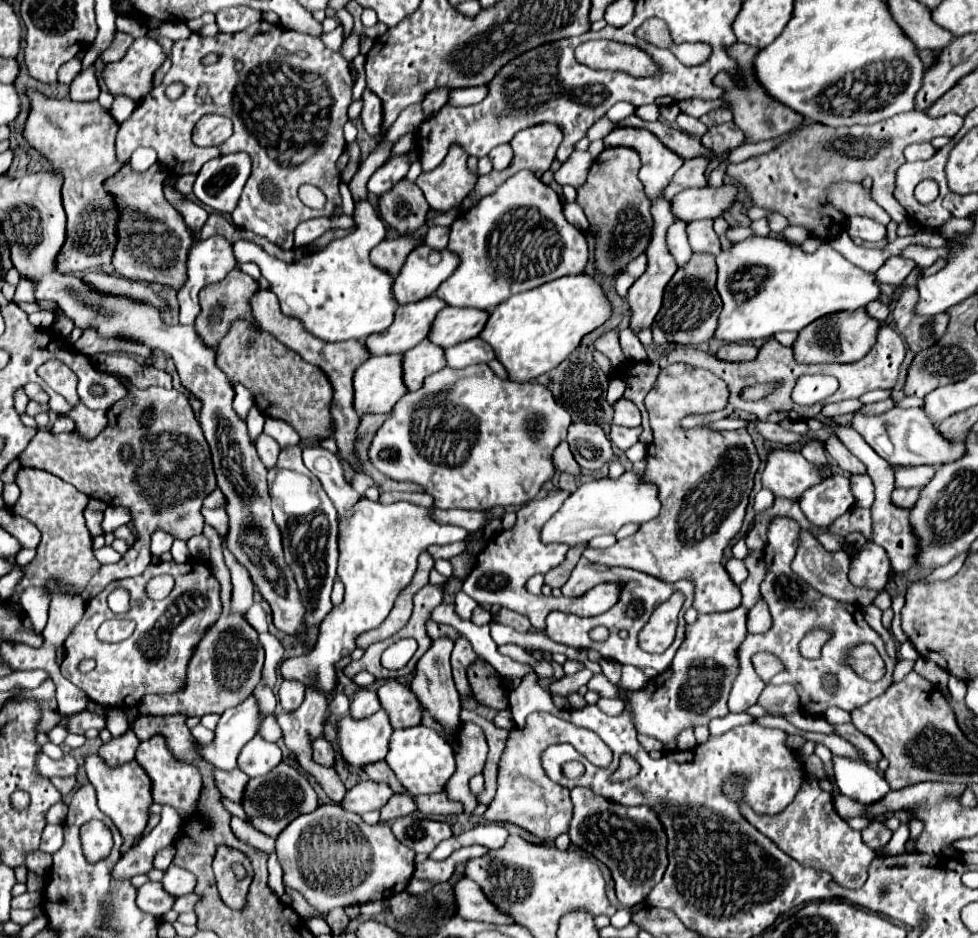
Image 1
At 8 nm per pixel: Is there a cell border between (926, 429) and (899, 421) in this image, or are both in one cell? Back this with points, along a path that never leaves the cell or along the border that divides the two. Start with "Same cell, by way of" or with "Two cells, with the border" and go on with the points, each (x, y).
Same cell, by way of (917, 416)

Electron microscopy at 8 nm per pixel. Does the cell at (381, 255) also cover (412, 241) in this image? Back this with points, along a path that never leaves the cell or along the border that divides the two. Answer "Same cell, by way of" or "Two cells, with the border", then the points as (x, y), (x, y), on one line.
Same cell, by way of (380, 251)

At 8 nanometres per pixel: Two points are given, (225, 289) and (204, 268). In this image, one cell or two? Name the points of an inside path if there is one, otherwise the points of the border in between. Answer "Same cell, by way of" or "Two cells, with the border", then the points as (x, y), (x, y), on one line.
Two cells, with the border (194, 326), (196, 318), (198, 318), (201, 312), (199, 293), (201, 293), (202, 288), (224, 280), (234, 268), (239, 267)

